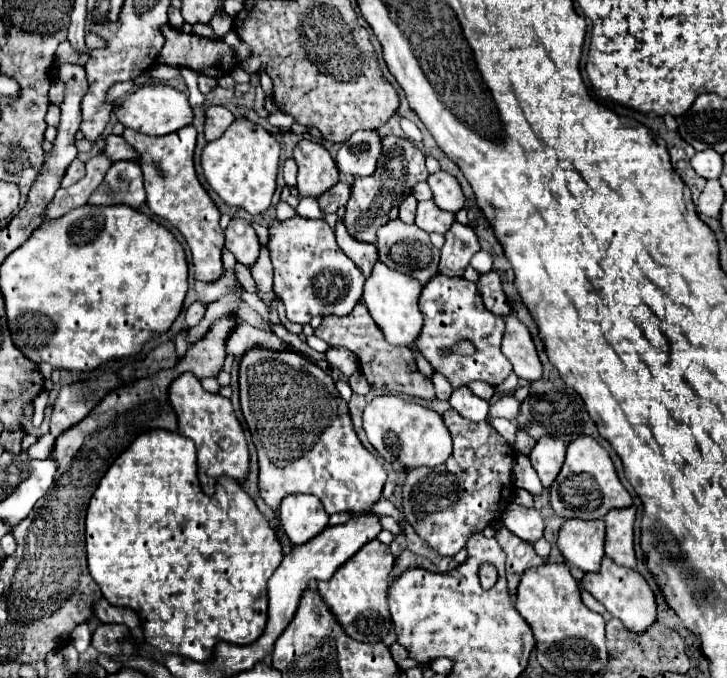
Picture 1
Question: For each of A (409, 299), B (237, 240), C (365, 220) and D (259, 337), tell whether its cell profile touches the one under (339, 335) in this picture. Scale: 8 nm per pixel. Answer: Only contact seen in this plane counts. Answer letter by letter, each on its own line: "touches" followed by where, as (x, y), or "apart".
A: touches (382, 332)
B: apart
C: apart
D: apart

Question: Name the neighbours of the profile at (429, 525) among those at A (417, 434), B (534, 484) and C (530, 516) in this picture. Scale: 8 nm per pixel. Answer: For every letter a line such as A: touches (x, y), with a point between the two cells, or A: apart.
A: touches (448, 455)
B: touches (511, 471)
C: touches (505, 510)

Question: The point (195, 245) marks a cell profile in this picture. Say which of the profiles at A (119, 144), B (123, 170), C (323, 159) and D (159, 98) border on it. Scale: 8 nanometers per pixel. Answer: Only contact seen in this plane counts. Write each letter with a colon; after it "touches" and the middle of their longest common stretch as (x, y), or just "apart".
A: touches (132, 146)
B: touches (143, 183)
C: apart
D: touches (154, 135)

